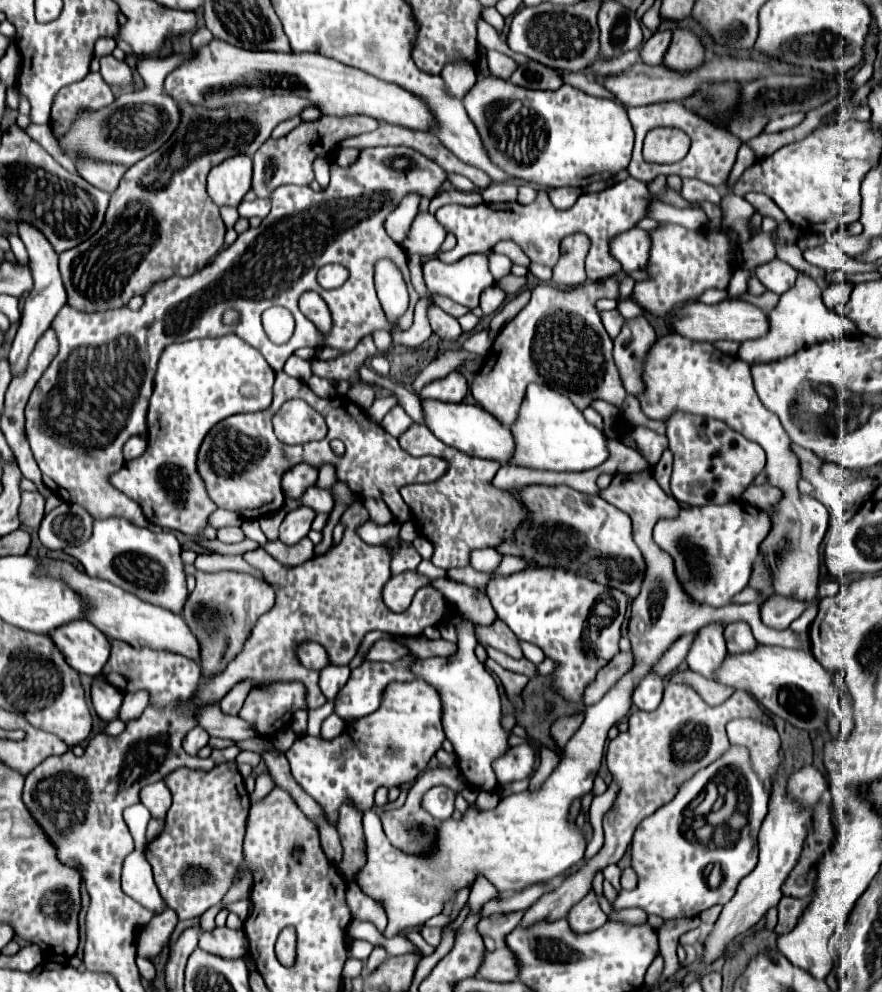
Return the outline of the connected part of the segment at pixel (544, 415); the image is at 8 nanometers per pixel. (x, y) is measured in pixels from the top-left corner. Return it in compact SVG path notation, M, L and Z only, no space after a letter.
M542 384L528 386L518 422L514 422L510 430L516 442L512 462L518 466L556 472L584 472L600 466L608 458L608 440L604 432L588 424L584 414L570 402L570 398Z

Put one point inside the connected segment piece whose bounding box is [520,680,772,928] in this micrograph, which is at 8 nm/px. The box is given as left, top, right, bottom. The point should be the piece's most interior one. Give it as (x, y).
(660, 750)

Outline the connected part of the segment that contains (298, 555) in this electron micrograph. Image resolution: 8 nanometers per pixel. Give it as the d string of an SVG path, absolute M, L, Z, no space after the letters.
M302 538L298 546L282 546L276 540L276 542L266 544L266 552L278 562L282 562L282 566L296 566L300 562L314 558L314 544L310 542L310 538Z

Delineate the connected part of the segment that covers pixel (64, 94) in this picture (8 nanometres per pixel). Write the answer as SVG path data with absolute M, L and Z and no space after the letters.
M88 72L86 78L64 86L52 104L52 130L58 138L66 136L80 112L96 112L114 102L114 94L98 72Z

